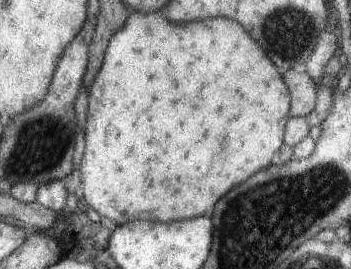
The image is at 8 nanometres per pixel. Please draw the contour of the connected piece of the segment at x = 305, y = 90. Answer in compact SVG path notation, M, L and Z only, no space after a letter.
M301 69L284 73L284 83L289 93L290 116L306 116L314 108L316 89L312 79Z

